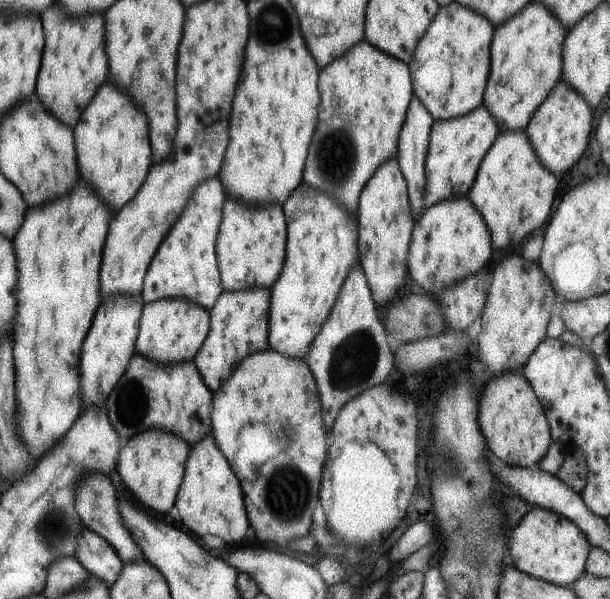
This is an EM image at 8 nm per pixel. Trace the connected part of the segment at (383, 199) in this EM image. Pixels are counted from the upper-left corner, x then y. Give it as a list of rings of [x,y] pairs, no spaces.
[[[397,157],[384,161],[370,176],[358,200],[358,251],[360,264],[379,313],[400,295],[408,275],[408,254],[415,224],[410,209],[407,181]]]

